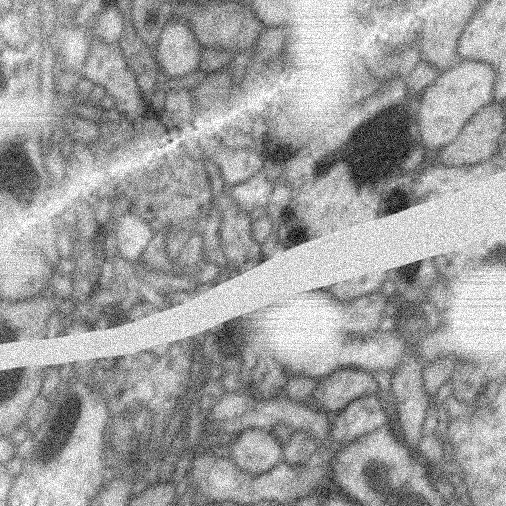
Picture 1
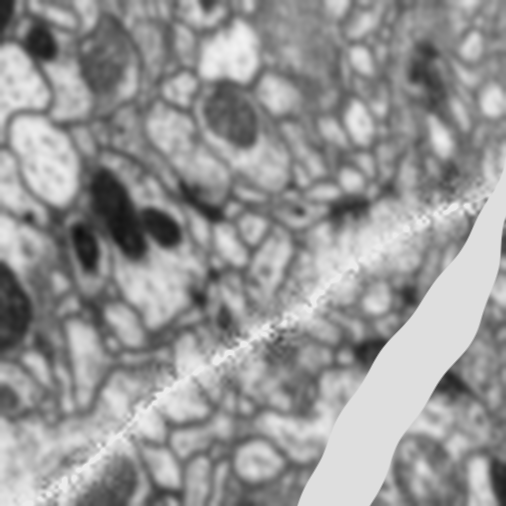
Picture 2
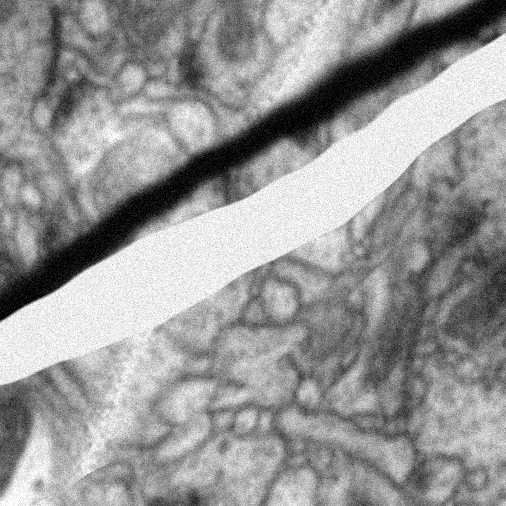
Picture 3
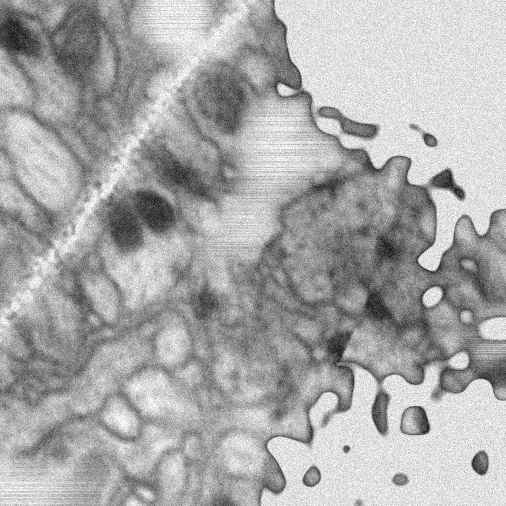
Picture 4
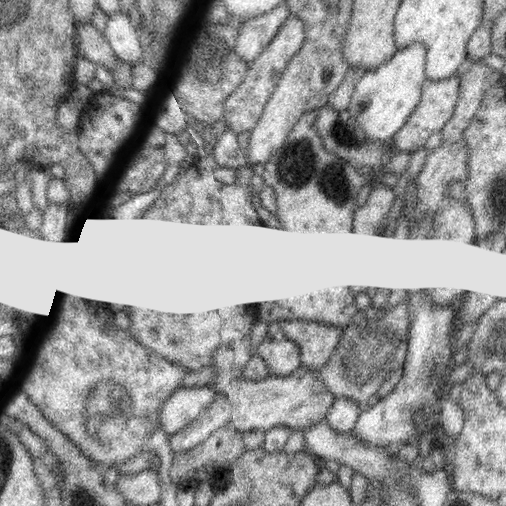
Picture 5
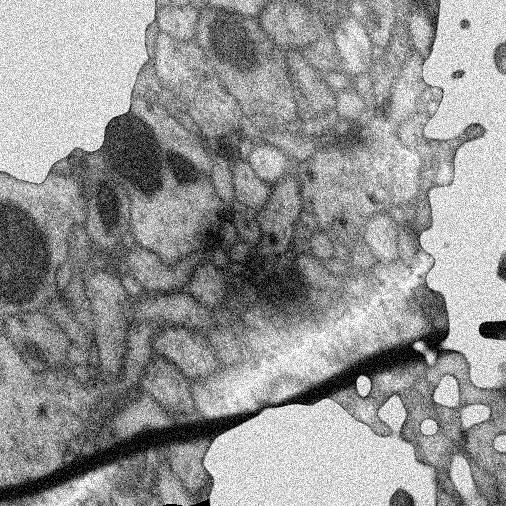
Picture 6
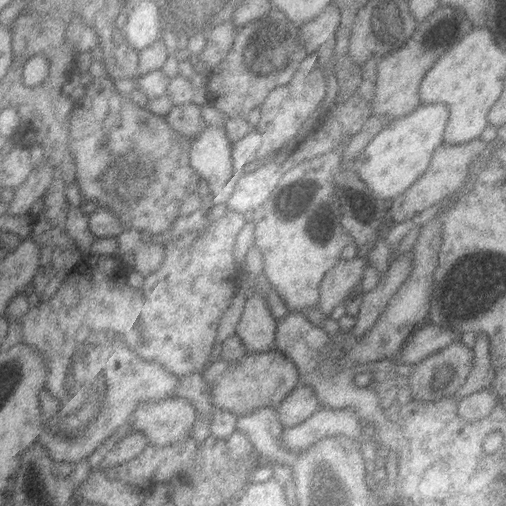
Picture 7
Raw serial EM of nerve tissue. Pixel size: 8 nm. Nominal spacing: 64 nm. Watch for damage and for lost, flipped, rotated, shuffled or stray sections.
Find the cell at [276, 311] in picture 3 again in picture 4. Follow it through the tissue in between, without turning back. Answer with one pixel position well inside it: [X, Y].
[172, 345]

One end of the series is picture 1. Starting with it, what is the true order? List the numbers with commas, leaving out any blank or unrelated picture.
1, 6, 2, 4, 7, 5, 3

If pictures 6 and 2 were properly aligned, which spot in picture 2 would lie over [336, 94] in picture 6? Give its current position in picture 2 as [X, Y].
[337, 169]

